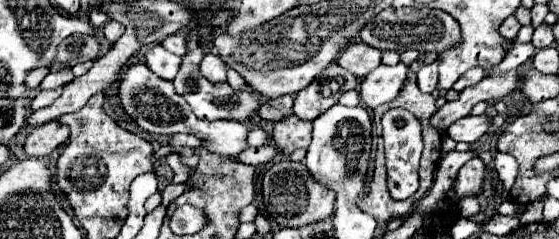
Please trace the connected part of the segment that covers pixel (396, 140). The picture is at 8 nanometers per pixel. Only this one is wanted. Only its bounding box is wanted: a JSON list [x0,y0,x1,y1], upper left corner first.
[383,109,421,199]

